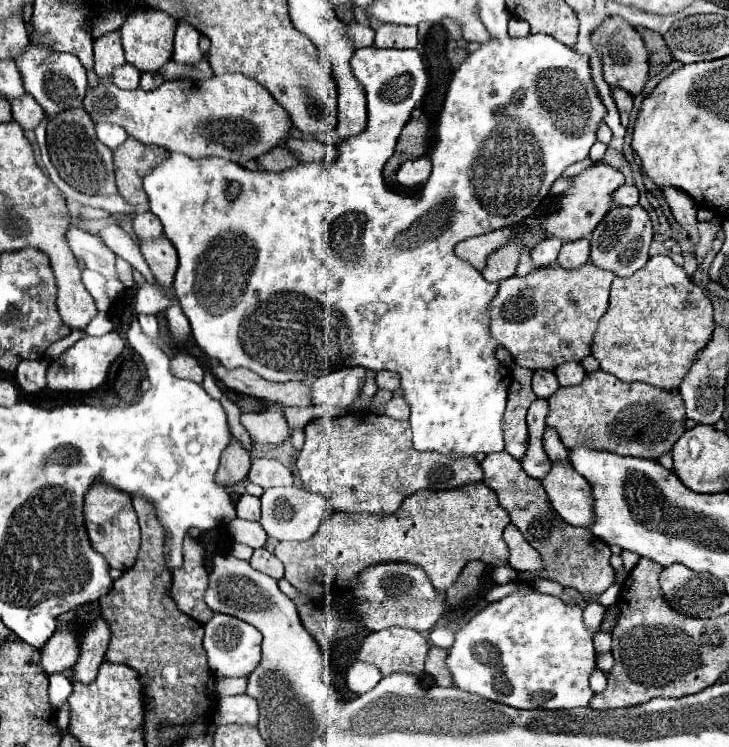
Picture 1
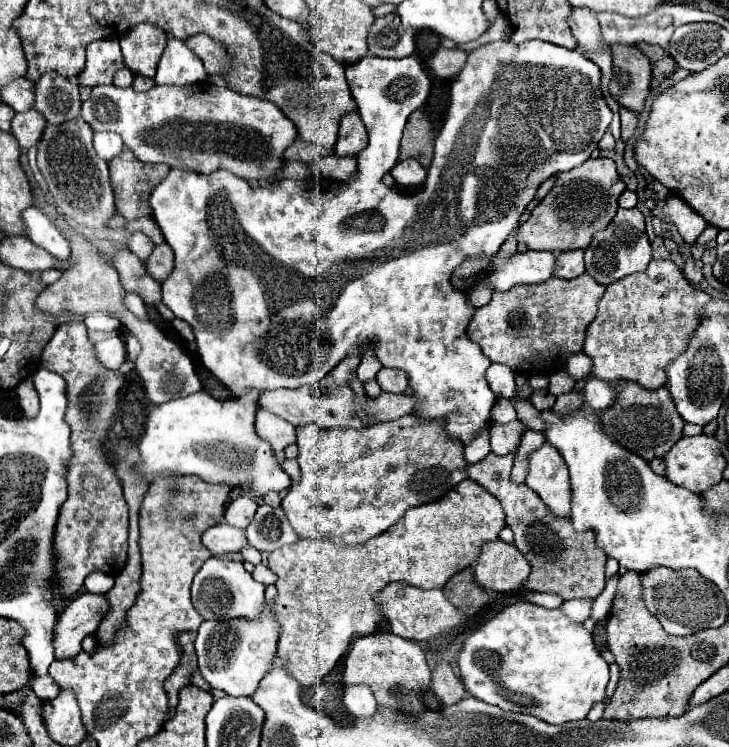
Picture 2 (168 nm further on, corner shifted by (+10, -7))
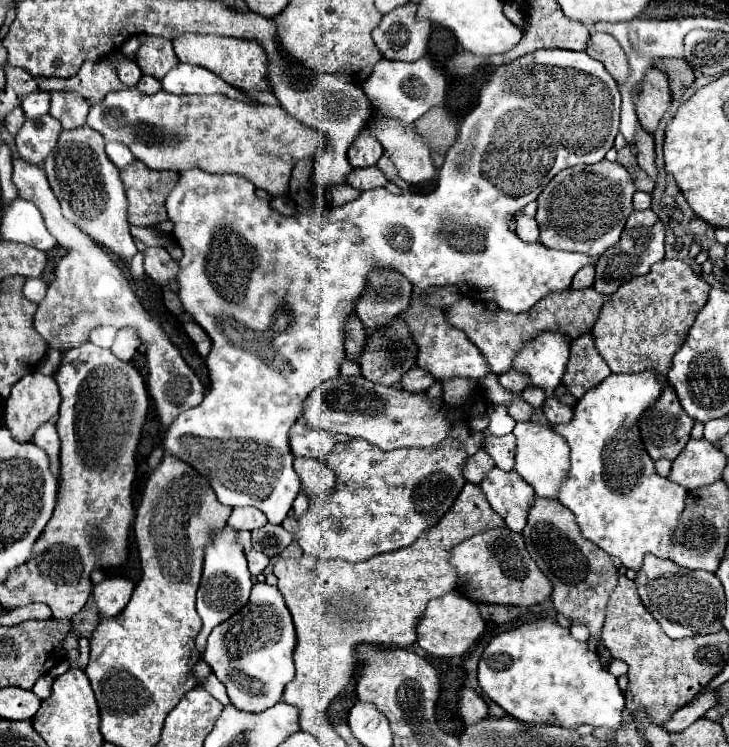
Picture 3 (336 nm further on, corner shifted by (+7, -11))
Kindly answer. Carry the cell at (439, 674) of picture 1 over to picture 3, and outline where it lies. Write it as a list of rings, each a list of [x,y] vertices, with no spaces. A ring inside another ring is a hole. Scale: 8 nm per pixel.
[[[463,689],[463,691],[461,691],[459,709],[461,709],[463,721],[465,721],[467,725],[479,723],[481,719],[487,719],[487,717],[489,717],[485,699],[483,699],[481,695],[477,695],[475,691],[471,691],[471,689]]]

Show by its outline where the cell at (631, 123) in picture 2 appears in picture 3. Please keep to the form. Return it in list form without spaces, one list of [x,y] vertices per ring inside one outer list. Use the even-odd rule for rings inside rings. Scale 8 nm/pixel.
[[[639,129],[639,133],[637,133],[637,163],[639,163],[639,167],[653,179],[653,181],[657,181],[657,167],[655,167],[655,141],[653,141],[653,137],[647,133],[647,131],[643,131],[643,129]]]

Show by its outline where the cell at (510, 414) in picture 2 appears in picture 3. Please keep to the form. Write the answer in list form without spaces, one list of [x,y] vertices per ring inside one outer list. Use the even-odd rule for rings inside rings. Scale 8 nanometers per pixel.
[[[535,421],[517,423],[513,435],[517,437],[515,471],[535,489],[539,497],[557,497],[559,487],[569,473],[569,445],[553,431],[553,425],[541,425]]]

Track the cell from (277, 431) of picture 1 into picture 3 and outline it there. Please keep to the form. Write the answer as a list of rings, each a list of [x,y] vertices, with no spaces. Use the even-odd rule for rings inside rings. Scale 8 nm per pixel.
[[[301,421],[289,433],[289,445],[293,455],[309,457],[315,461],[325,461],[337,443],[341,441],[335,433],[323,429],[309,429],[309,425]]]

